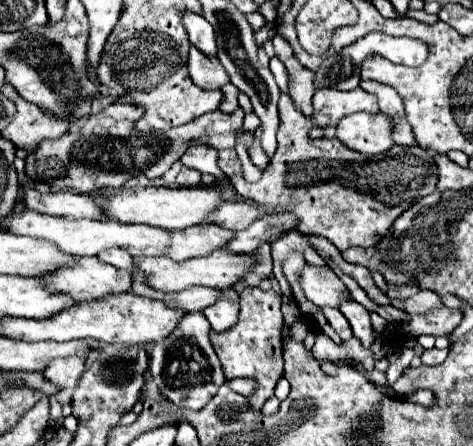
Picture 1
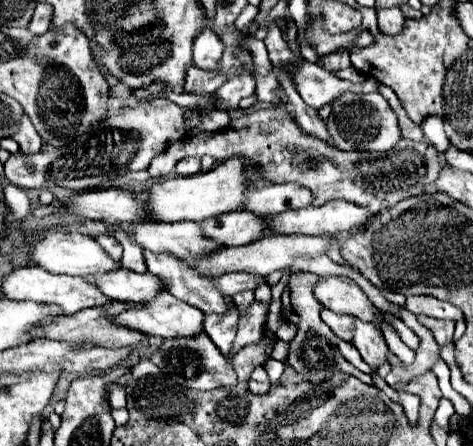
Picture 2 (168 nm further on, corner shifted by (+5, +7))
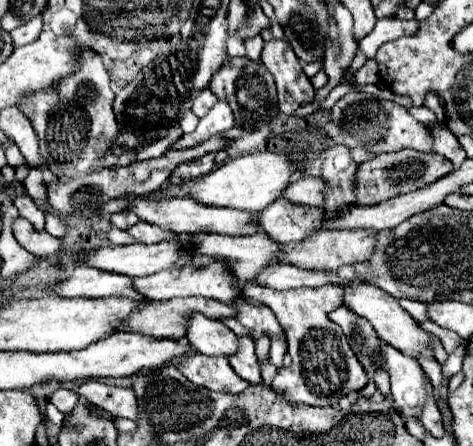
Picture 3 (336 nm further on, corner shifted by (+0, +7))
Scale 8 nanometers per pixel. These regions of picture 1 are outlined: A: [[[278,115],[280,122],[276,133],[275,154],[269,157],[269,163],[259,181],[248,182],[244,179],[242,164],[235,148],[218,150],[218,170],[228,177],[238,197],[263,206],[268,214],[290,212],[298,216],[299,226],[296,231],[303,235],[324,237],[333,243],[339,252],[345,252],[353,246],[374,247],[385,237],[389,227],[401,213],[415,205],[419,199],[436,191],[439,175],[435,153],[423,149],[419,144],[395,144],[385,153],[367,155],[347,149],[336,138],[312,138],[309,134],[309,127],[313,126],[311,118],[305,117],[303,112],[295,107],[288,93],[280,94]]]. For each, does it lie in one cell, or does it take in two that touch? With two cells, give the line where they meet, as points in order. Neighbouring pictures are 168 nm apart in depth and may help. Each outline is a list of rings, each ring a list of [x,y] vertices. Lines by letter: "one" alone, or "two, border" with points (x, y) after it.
A: one

